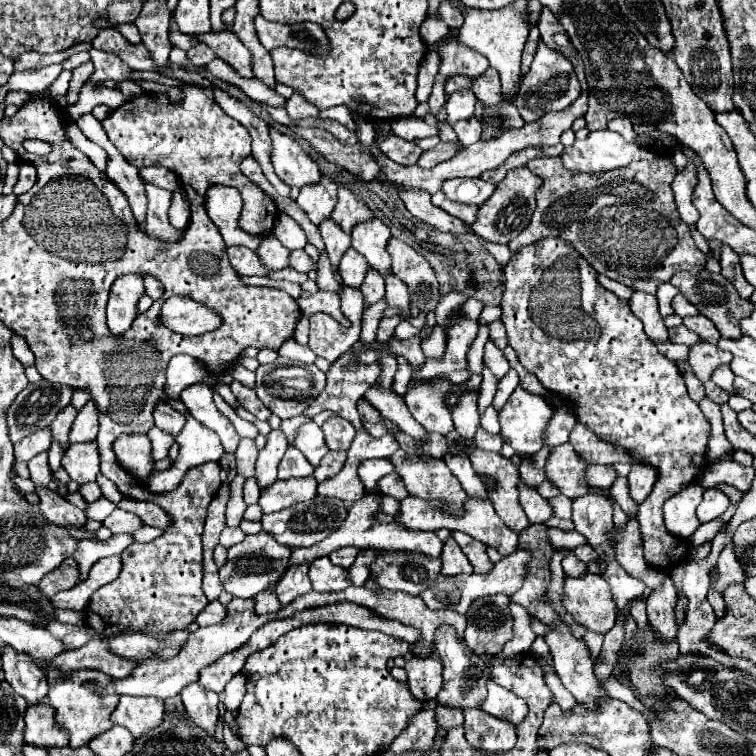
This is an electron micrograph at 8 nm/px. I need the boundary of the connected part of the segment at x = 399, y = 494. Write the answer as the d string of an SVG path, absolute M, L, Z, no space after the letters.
M395 471L383 477L380 482L378 482L378 486L382 492L391 495L398 501L409 496L402 478Z

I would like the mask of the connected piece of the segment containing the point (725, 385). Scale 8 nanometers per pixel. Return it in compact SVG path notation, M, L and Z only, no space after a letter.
M718 366L712 374L712 382L716 386L720 386L724 392L732 392L736 386L734 386L734 374L728 366Z

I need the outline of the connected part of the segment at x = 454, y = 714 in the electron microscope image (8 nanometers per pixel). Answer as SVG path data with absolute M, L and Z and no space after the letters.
M438 706L434 712L436 712L436 724L438 724L438 728L450 730L454 726L462 726L462 722L464 722L460 710L450 710L446 706Z

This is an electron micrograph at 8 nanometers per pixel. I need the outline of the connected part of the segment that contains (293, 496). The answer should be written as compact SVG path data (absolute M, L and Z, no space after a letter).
M314 476L308 478L292 478L292 480L276 480L268 488L260 492L258 506L262 514L278 512L292 504L312 500L316 496L316 480Z

